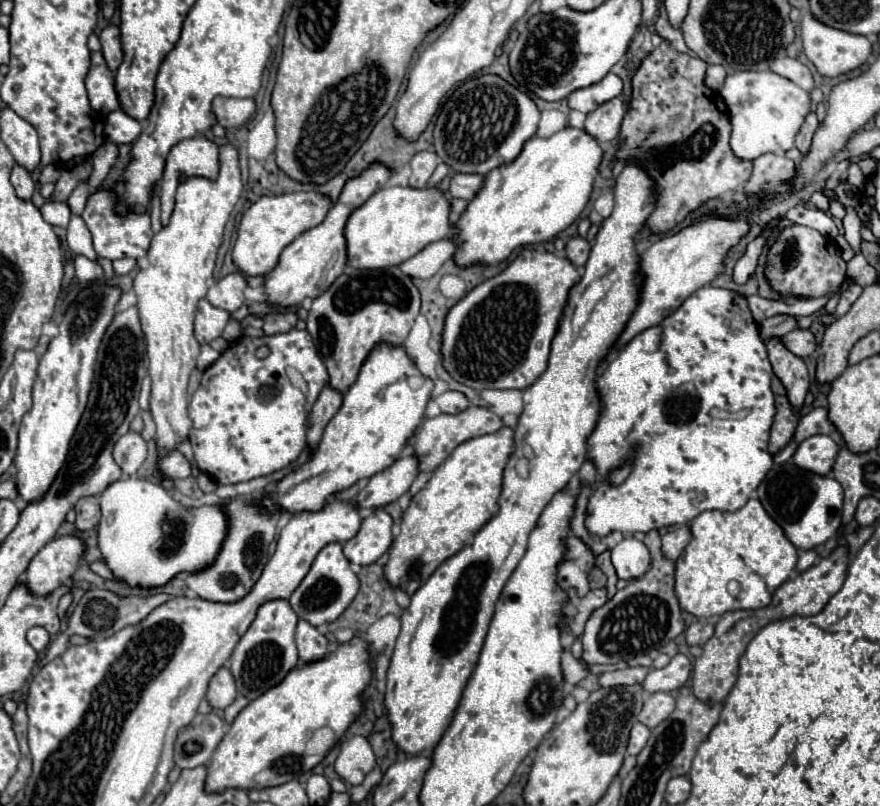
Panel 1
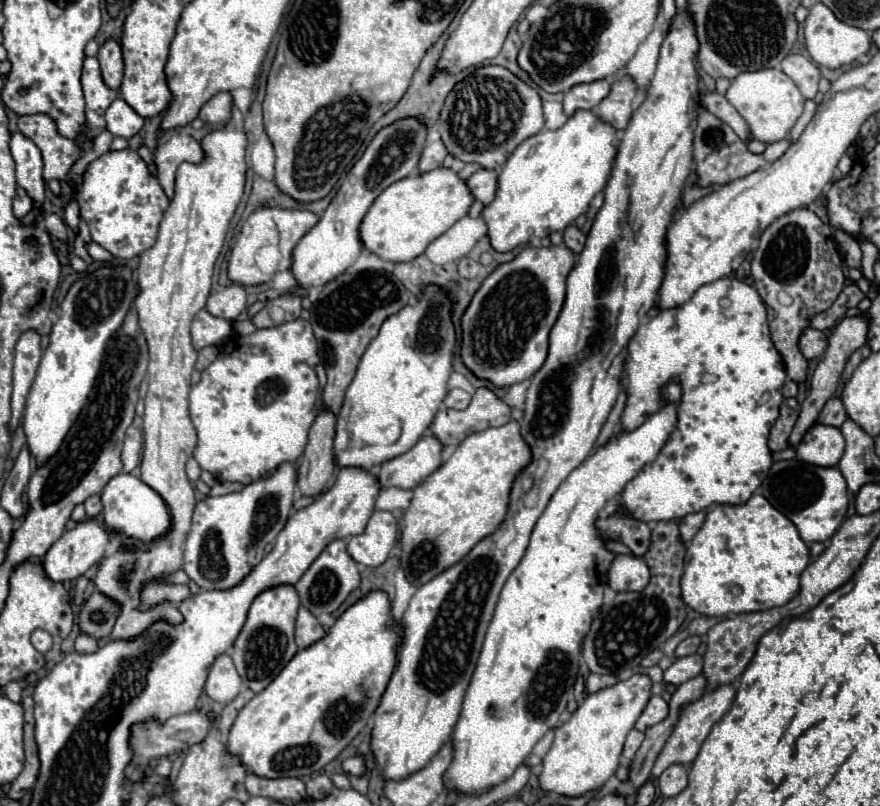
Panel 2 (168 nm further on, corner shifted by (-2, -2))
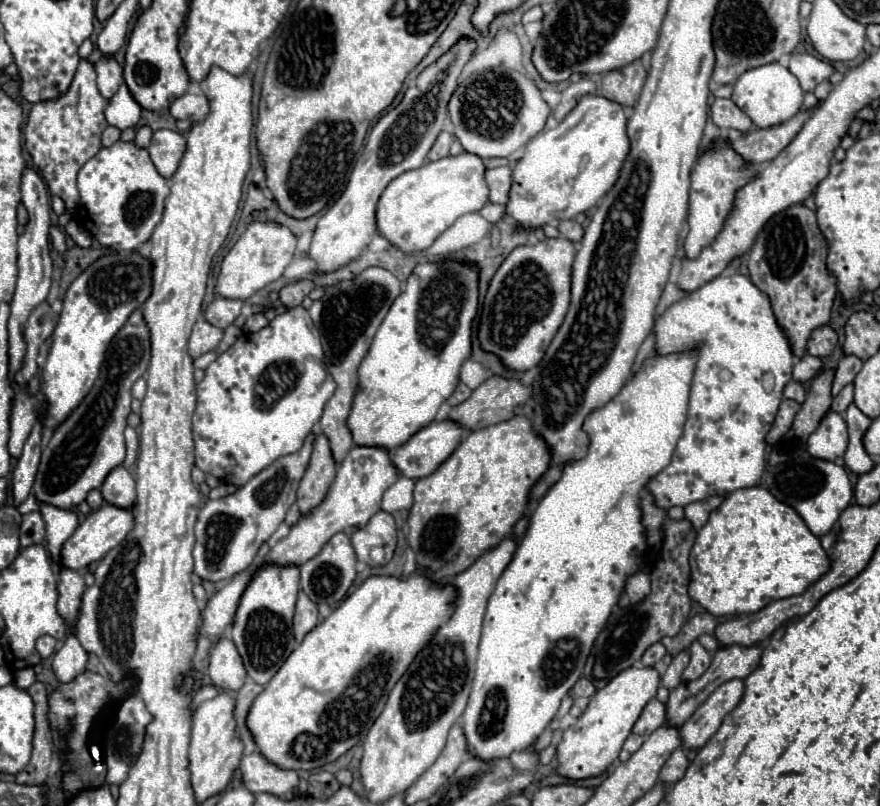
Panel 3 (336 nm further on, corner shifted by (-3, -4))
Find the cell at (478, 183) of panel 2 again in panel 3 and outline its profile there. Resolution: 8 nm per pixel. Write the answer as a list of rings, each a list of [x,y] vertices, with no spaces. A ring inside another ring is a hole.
[[[496,167],[486,171],[486,183],[490,187],[490,201],[492,203],[506,203],[508,193],[512,187],[512,167]]]

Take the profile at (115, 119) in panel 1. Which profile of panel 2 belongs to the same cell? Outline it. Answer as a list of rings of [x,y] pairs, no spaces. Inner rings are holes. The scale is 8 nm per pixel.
[[[121,97],[115,99],[109,109],[105,111],[107,131],[111,131],[115,137],[133,137],[143,127],[143,117],[139,117]]]

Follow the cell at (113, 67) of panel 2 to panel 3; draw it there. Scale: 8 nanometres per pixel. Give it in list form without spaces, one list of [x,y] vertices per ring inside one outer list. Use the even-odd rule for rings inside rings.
[[[102,57],[96,63],[96,75],[98,75],[98,91],[104,99],[110,99],[120,83],[122,83],[122,67],[114,61],[114,57]]]

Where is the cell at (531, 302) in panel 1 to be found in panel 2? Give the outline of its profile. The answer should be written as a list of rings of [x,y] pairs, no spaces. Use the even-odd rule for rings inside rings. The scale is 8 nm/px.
[[[549,245],[549,247],[541,247],[541,249],[537,249],[537,247],[525,247],[513,261],[499,265],[499,267],[481,283],[479,291],[473,295],[469,307],[465,309],[465,313],[463,313],[463,317],[461,317],[461,361],[463,361],[463,365],[465,365],[475,377],[485,379],[485,381],[491,381],[495,387],[509,387],[509,385],[521,383],[521,381],[525,381],[525,379],[531,379],[531,377],[535,375],[535,371],[539,371],[539,367],[541,367],[541,365],[545,363],[545,359],[547,359],[549,331],[551,331],[551,327],[555,325],[555,319],[559,317],[559,311],[561,311],[561,307],[563,307],[563,301],[565,301],[565,279],[567,279],[569,271],[573,269],[573,265],[575,265],[575,255],[573,255],[573,251],[571,251],[567,245],[559,245],[559,247]]]

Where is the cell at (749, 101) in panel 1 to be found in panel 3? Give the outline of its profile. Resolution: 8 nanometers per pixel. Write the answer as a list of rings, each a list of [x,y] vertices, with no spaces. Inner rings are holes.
[[[768,63],[756,69],[744,71],[738,77],[734,85],[734,95],[732,95],[732,101],[752,119],[756,127],[762,127],[762,129],[794,117],[802,109],[802,99],[804,99],[804,91],[798,79],[780,63]]]

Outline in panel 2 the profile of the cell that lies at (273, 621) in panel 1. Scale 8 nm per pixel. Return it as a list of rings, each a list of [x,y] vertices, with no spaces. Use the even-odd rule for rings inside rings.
[[[279,585],[255,597],[245,627],[241,629],[237,641],[229,651],[229,657],[233,659],[235,669],[243,679],[243,685],[253,693],[263,691],[297,653],[297,645],[293,639],[297,609],[299,597],[295,595],[295,587],[291,585]]]

